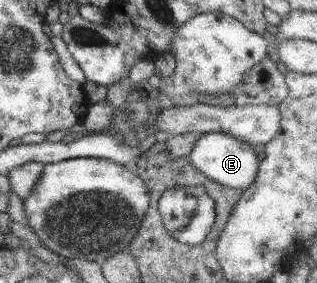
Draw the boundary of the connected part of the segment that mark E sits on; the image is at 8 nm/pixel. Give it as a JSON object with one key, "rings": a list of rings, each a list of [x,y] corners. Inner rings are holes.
{"rings":[[[218,132],[199,134],[193,141],[192,149],[188,152],[187,158],[198,172],[210,179],[211,183],[216,182],[220,186],[232,189],[246,189],[254,181],[259,164],[252,146]]]}

